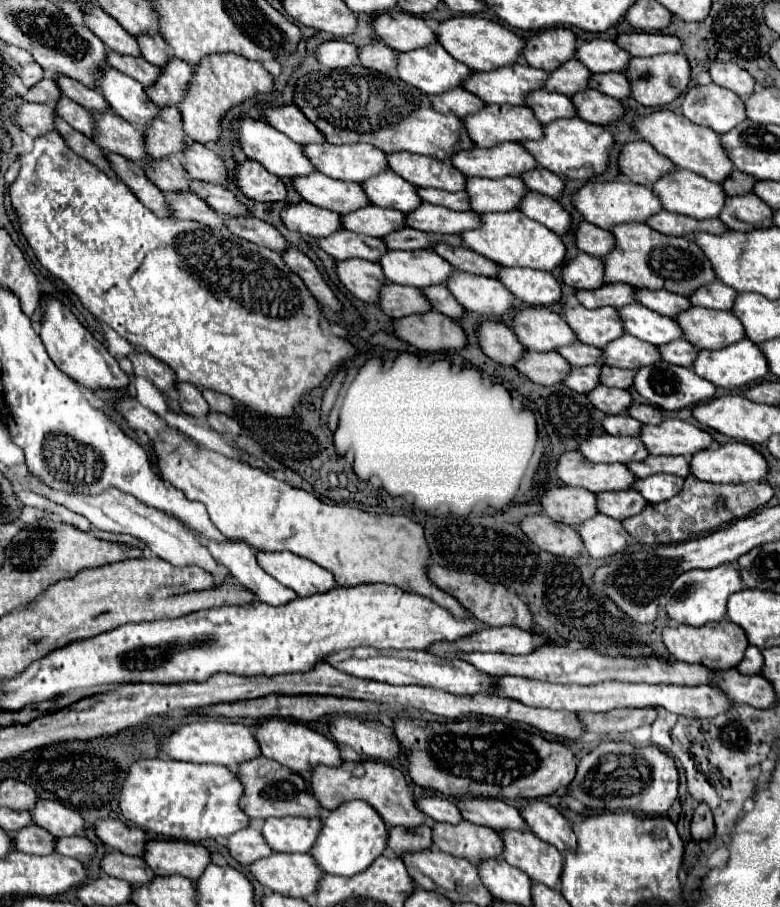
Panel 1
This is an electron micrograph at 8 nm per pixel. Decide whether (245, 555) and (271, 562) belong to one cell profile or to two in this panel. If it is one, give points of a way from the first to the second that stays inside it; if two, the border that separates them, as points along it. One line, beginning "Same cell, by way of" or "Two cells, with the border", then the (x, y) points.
Two cells, with the border (257, 551), (257, 563), (269, 575), (275, 577), (279, 583), (295, 591), (298, 596)

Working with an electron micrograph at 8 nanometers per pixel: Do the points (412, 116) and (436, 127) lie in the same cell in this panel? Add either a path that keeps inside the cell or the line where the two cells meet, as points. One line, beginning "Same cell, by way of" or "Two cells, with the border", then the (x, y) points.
Same cell, by way of (418, 125)

